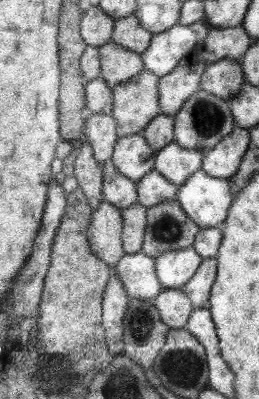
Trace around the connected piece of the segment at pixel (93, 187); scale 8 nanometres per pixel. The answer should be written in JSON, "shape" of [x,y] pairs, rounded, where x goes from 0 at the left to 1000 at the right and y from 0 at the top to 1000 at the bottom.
{"shape":[[[332,353],[301,373],[286,441],[301,454],[305,471],[336,491],[347,516],[367,529],[367,521],[394,509],[394,429],[367,398],[363,373]]]}

